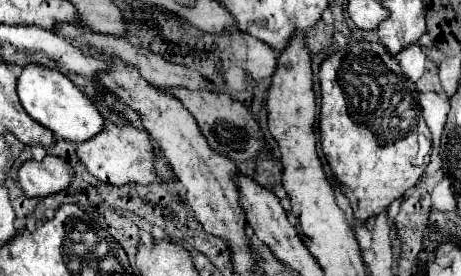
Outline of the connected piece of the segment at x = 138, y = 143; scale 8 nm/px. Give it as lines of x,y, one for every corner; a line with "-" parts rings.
107,121
91,141
83,141
77,145
77,157
91,175
111,185
123,185
129,181
159,183
159,179
153,175
153,145
149,133
145,129
137,129
135,125
121,127

